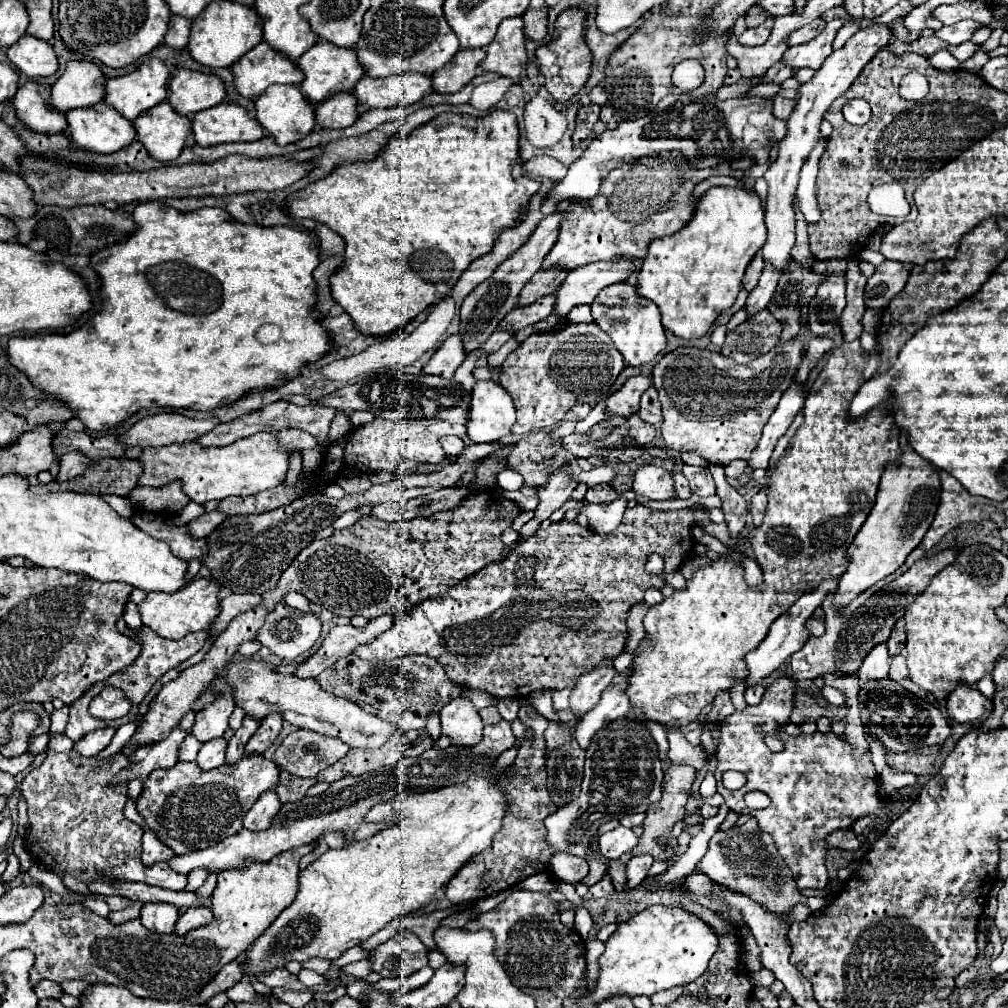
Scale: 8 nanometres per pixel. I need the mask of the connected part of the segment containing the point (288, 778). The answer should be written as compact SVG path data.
M281 771L280 780L278 786L276 786L276 794L278 794L282 804L298 802L298 800L302 800L306 796L306 790L310 786L314 786L314 784L316 784L314 778L300 778L287 771Z

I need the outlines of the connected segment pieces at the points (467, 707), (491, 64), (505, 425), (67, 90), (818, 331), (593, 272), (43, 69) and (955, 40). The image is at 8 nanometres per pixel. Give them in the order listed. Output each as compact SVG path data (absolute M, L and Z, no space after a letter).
M456 698L442 708L440 714L442 732L446 732L454 744L474 746L482 740L484 722L468 698Z
M508 18L498 28L498 34L488 46L486 58L480 62L480 68L508 78L526 78L528 54L524 44L526 36L522 18Z
M488 380L472 386L466 422L466 436L472 442L498 442L510 434L514 420L516 410L512 398L500 384Z
M72 60L64 74L52 86L52 106L68 112L74 108L94 106L104 100L104 74L94 62Z
M830 276L820 282L816 296L810 300L810 330L816 336L826 336L846 308L846 280L844 276Z
M626 258L592 262L570 270L566 282L558 288L558 302L554 306L554 312L564 316L578 304L592 304L600 290L616 282L626 282L634 270L636 266Z
M28 34L10 46L6 54L10 62L30 78L52 76L58 70L58 58L52 46L46 40L38 40Z
M962 20L958 24L940 28L940 30L935 31L934 35L946 40L952 46L960 46L962 42L968 42L972 38L972 34L978 30L978 26L982 26L982 24L974 22L974 20Z

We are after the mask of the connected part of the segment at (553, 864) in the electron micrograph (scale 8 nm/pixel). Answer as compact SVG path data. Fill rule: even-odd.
M554 852L550 858L550 868L558 880L570 882L570 884L582 882L582 878L590 870L586 858L580 858L568 852Z

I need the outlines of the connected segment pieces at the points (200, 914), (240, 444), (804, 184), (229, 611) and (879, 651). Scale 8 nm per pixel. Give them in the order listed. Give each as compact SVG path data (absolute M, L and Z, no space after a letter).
M196 906L196 908L186 908L184 914L178 916L178 922L176 922L176 934L182 936L198 926L204 926L204 924L210 924L212 920L212 914L206 906Z
M270 432L254 434L222 448L204 448L196 440L162 448L144 448L138 456L138 462L142 464L138 486L162 488L180 480L182 492L196 504L224 500L228 496L252 496L278 486L286 478L290 456L292 452L278 450L278 438Z
M814 146L814 150L806 158L806 164L800 170L798 202L800 202L800 210L804 212L804 218L808 224L820 220L820 208L816 204L816 174L818 174L818 160L822 152L824 148Z
M230 594L220 602L220 614L216 618L216 622L210 626L209 634L218 636L230 624L230 620L234 616L254 608L256 604L260 604L258 594Z
M874 646L874 650L870 650L870 654L866 656L866 662L862 662L862 670L858 672L858 680L880 680L886 678L890 670L890 656L886 646Z

